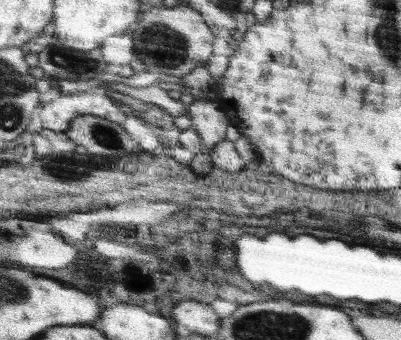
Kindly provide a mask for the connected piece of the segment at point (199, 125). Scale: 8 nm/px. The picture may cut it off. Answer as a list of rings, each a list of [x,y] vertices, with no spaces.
[[[194,100],[188,107],[187,115],[192,121],[192,128],[196,129],[208,150],[225,140],[228,116],[220,110],[218,102]]]

